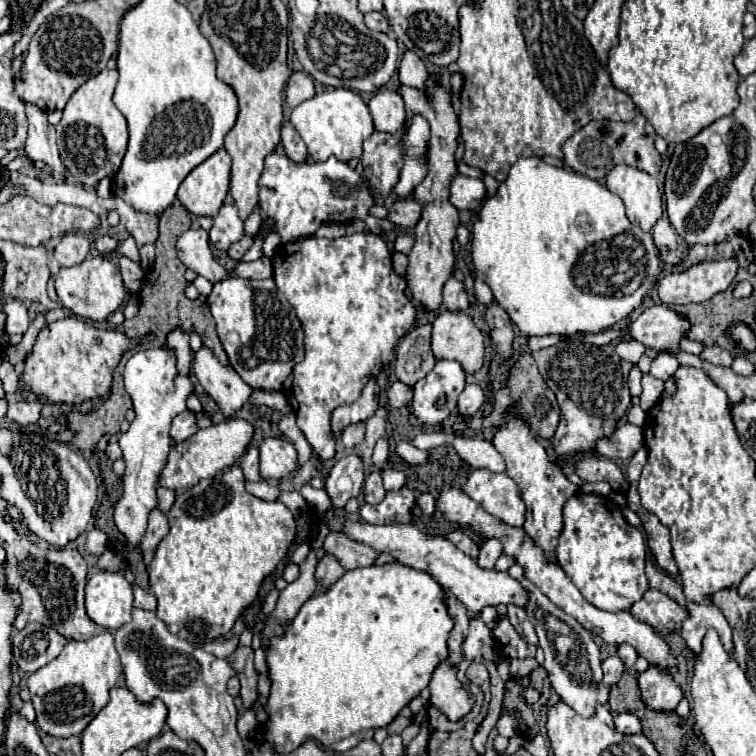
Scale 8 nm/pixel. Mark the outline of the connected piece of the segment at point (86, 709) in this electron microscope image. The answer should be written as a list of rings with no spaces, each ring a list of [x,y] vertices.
[[[102,632],[90,640],[68,642],[58,658],[42,666],[28,678],[28,690],[36,710],[36,724],[50,736],[78,736],[90,720],[108,704],[108,692],[118,684],[122,664],[114,648],[112,632]]]

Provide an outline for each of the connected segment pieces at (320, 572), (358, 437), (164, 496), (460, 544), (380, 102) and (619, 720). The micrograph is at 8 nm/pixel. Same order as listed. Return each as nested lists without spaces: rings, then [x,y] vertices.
[[[324,554],[324,558],[320,558],[316,564],[316,580],[326,588],[332,586],[338,578],[342,578],[344,572],[346,570],[340,566],[334,554]]]
[[[358,422],[358,424],[352,424],[352,426],[346,426],[344,432],[342,432],[342,442],[348,450],[352,450],[356,444],[360,444],[364,440],[364,424]]]
[[[160,488],[158,490],[158,508],[162,510],[162,512],[168,512],[170,508],[172,508],[172,504],[174,504],[174,492],[172,490],[166,490],[166,488]]]
[[[456,530],[456,532],[450,532],[448,536],[450,536],[450,540],[454,540],[454,546],[458,550],[462,550],[466,556],[478,556],[478,544],[474,542],[474,538],[468,532]]]
[[[380,88],[368,102],[368,108],[374,118],[376,130],[396,134],[404,128],[406,110],[404,110],[404,98],[400,96],[400,92]]]
[[[618,714],[614,718],[614,724],[616,728],[622,732],[622,734],[640,734],[642,732],[642,726],[640,726],[640,718],[636,718],[634,714]]]

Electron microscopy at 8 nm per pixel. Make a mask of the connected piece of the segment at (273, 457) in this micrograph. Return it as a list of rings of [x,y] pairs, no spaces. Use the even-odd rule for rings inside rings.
[[[266,438],[260,444],[260,474],[264,480],[282,480],[296,468],[296,448],[286,438]]]

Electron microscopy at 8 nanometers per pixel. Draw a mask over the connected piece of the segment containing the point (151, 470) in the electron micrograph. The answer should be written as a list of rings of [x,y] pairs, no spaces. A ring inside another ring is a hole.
[[[168,348],[140,350],[124,368],[124,386],[134,402],[136,418],[130,430],[120,436],[120,448],[126,462],[124,494],[114,508],[116,528],[128,538],[132,546],[138,546],[144,532],[150,510],[156,506],[156,482],[168,460],[170,450],[170,424],[172,418],[186,410],[186,398],[194,392],[194,384],[188,376],[178,376],[174,354]],[[178,378],[178,386],[176,386]]]

